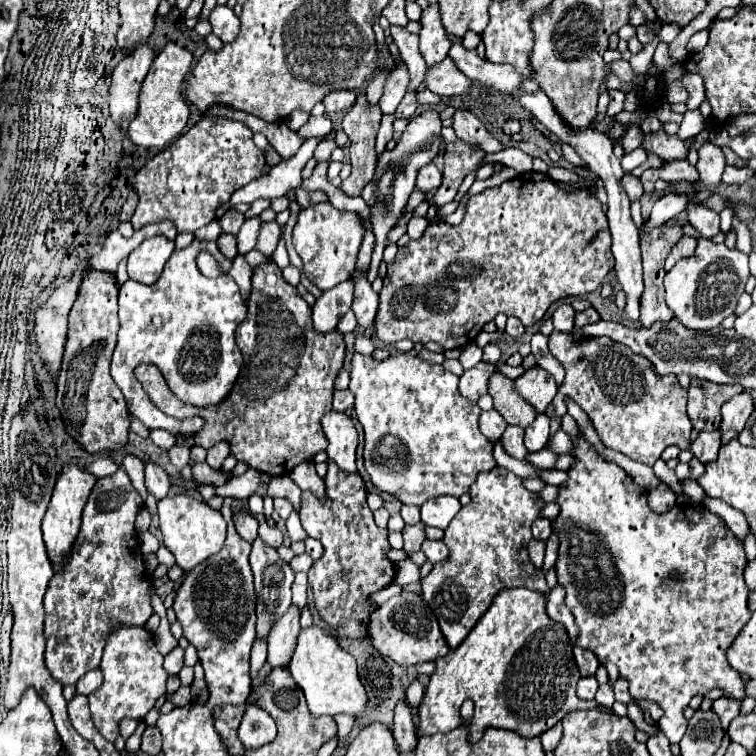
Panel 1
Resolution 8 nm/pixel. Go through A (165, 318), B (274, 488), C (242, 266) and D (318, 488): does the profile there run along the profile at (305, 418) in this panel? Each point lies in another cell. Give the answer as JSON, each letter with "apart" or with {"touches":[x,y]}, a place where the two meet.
{"A":{"touches":[181,399]},"B":{"touches":[280,475]},"C":{"touches":[250,284]},"D":{"touches":[299,464]}}

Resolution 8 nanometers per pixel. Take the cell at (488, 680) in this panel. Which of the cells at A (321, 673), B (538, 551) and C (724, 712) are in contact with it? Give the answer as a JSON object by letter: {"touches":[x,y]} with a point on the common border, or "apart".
{"A":"apart","B":"apart","C":"apart"}

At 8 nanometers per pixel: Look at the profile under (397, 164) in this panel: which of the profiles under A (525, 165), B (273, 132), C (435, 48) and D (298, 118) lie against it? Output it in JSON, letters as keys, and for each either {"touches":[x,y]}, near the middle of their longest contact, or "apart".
{"A":"apart","B":"apart","C":"apart","D":"apart"}

